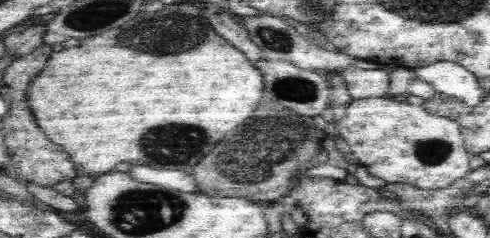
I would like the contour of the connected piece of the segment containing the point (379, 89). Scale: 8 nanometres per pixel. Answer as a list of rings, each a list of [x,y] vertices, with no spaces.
[[[348,67],[341,70],[348,94],[354,100],[362,98],[384,97],[389,95],[390,91],[390,70],[383,69],[362,69]]]

